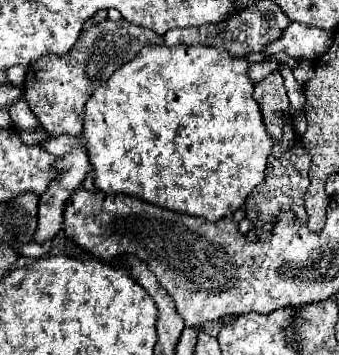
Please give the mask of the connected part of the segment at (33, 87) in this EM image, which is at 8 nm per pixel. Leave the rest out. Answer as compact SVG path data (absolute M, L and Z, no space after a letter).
M103 21L93 25L89 31L83 31L65 57L45 55L33 61L27 69L23 83L23 99L29 103L31 111L37 115L39 123L57 137L61 133L81 135L83 129L83 107L91 93L105 83L123 63L131 61L143 45L163 43L163 35L157 35L149 29L135 27L127 21Z

